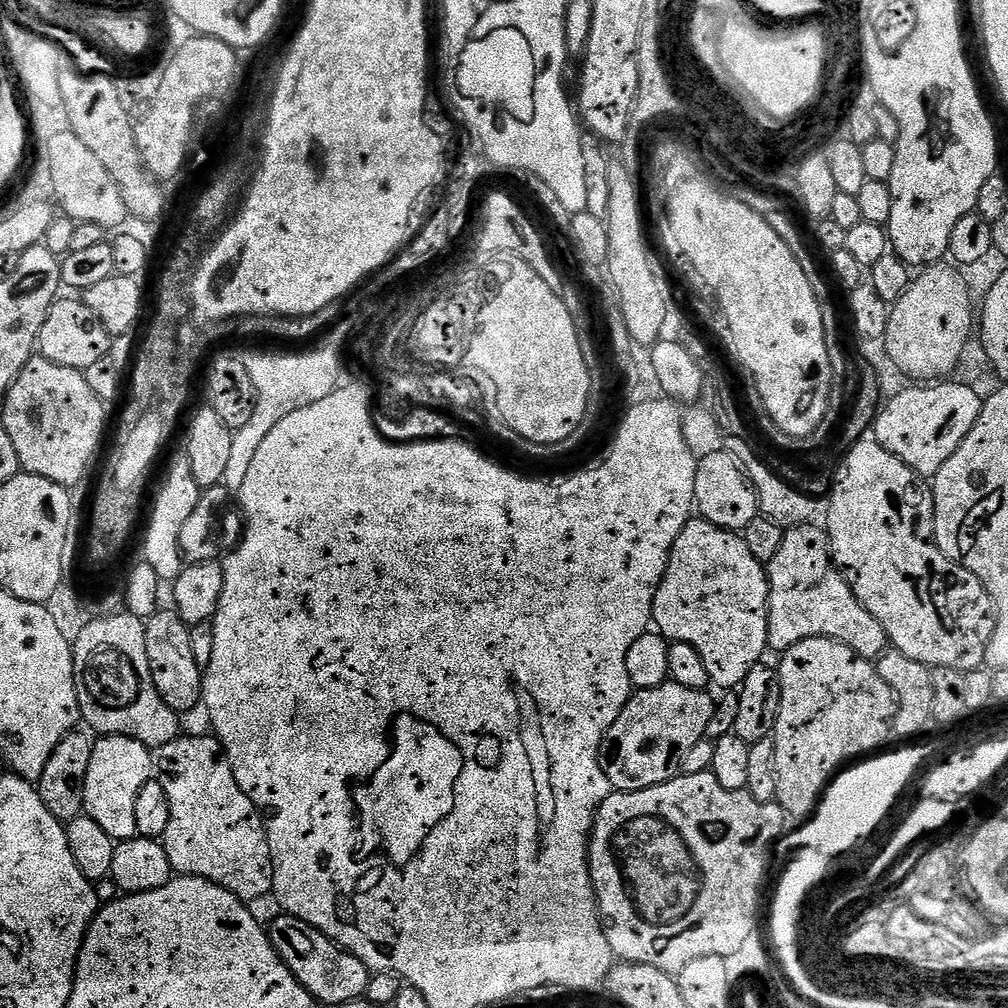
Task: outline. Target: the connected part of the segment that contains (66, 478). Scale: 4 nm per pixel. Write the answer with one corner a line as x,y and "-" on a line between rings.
33,355
2,397
2,404
2,423
6,426
6,434
10,434
10,442
14,442
14,450
18,450
20,467
25,473
65,486
73,486
87,474
88,463
95,458
100,448
100,439
104,436
106,405
97,398
94,390
90,390
81,369
58,366
45,356

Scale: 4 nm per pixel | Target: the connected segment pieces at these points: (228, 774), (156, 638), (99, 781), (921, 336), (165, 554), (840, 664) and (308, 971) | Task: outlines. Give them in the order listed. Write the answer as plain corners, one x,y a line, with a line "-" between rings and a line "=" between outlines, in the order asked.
181,734
158,752
158,772
162,777
166,798
170,798
170,826
166,826
162,837
170,866
173,873
206,878
230,890
230,894
245,902
260,900
263,896
271,897
272,851
268,831
264,829
264,817
238,786
224,747
215,735
207,735
=
157,610
146,620
146,658
150,662
150,674
154,678
154,686
166,702
178,714
192,712
202,704
204,690
204,672
202,664
196,661
196,648
192,645
189,625
184,623
175,610
=
100,736
94,743
94,754
90,754
90,770
86,770
86,786
84,787
84,812
114,841
137,839
136,822
134,820
134,804
138,802
138,792
146,782
154,776
154,756
149,748
134,738
125,736
=
941,262
925,267
924,272
913,279
911,286
898,298
898,302
891,305
888,314
886,334
882,341
883,351
894,362
897,372
916,382
936,382
941,378
957,371
964,347
974,336
974,301
970,298
968,287
964,281
964,273
959,267
948,262
=
180,454
168,468
168,477
165,478
164,485
156,496
156,505
153,506
152,517
148,520
148,529
144,532
142,560
154,568
161,582
176,581
185,567
186,561
180,551
180,535
182,526
186,526
190,514
194,514
194,506
198,506
201,491
187,455
=
806,638
779,657
780,709
776,719
775,803
789,817
811,817
830,781
849,763
851,756
864,758
883,749
893,735
892,722
898,707
890,686
881,678
877,665
863,660
850,646
830,638
=
287,914
270,924
270,939
276,953
284,960
284,965
294,978
305,988
313,1001
342,1006
351,1000
359,1000
368,988
370,973
365,964
349,952
326,938
314,926

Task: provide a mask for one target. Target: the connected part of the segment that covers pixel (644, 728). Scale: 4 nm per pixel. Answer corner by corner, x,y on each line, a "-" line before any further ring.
671,682
657,688
641,688
626,702
622,714
604,735
602,763
606,778
617,792
637,792
650,786
658,786
672,779
681,771
681,764
690,750
705,739
710,726
710,718
716,713
717,705
712,704
707,691
687,688

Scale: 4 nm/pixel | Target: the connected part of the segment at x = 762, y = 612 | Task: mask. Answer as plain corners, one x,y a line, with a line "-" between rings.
693,518
689,520
688,525
682,530
682,534
678,534
678,538
674,542
672,556
668,559
668,565
666,566
666,574
654,594
652,624
654,625
655,631
663,636
665,640
674,644
694,646
694,650
698,650
698,654
702,654
702,662
706,662
706,674
713,685
717,684
720,688
732,688
732,690
739,689
744,679
750,674
750,670
757,667
757,665
763,661
760,659
763,658
764,652
767,653
769,651
768,573
765,565
760,564
758,558
754,558
754,554
750,554
750,546
746,546
743,535
735,532
727,532
726,529
714,526
709,520
703,518

